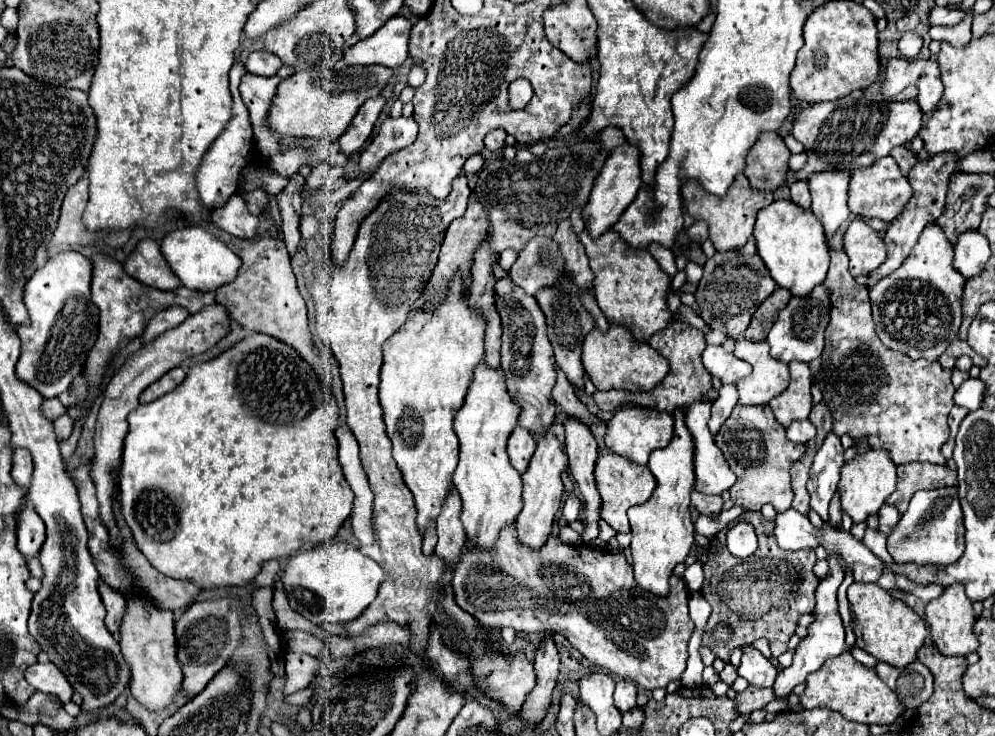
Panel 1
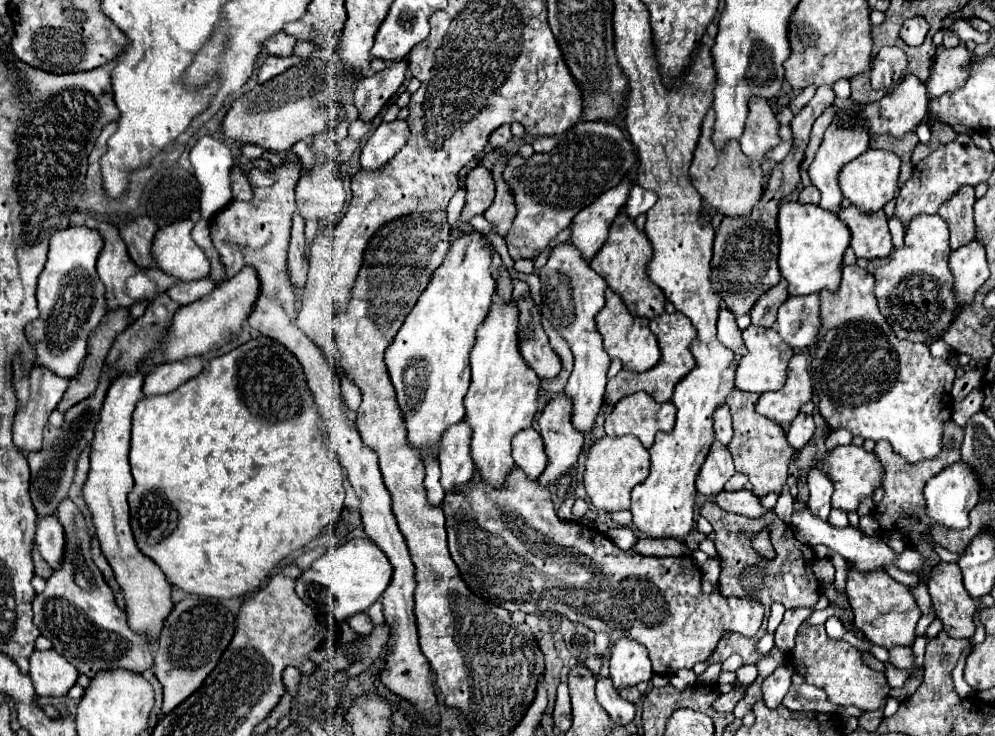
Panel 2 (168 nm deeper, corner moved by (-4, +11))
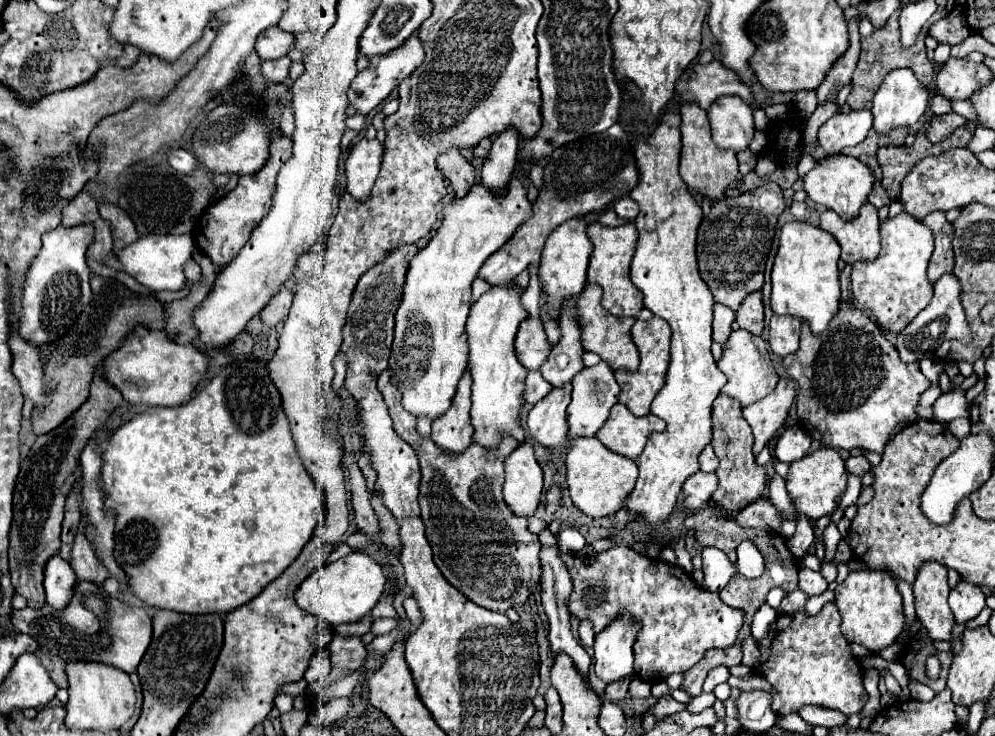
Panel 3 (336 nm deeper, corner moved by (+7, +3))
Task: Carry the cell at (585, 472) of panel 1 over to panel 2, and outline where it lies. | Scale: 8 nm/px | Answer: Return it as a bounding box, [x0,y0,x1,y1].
[538,242,610,434]

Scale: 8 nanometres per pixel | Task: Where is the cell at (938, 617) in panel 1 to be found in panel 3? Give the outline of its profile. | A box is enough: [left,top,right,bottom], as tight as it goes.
[913,560,955,640]

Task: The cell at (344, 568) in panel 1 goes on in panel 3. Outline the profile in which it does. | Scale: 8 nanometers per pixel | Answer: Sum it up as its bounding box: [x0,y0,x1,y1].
[295,552,387,626]

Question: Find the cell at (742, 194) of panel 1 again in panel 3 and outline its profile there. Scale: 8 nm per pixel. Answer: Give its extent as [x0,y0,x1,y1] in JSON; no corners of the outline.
[679,102,739,200]

